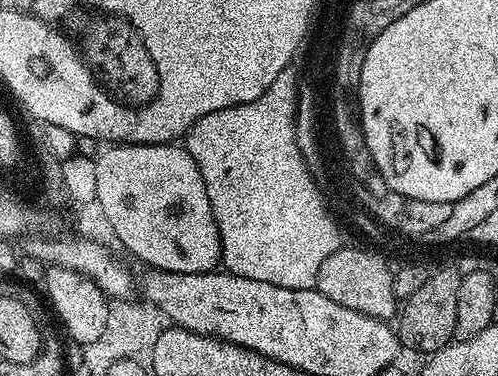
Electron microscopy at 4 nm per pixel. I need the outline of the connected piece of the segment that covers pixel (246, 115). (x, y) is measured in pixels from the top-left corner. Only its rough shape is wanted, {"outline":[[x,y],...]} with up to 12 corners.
{"outline":[[280,80],[193,124],[236,276],[298,288],[329,248]]}

